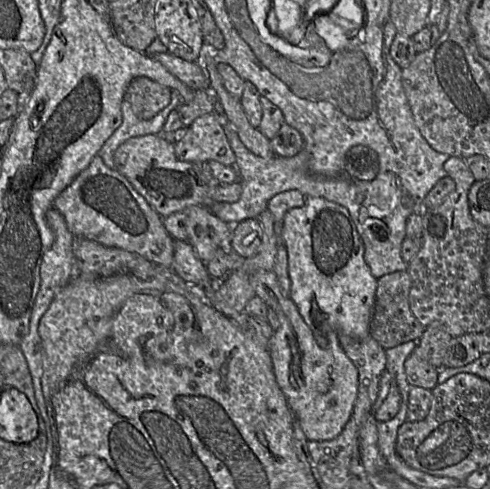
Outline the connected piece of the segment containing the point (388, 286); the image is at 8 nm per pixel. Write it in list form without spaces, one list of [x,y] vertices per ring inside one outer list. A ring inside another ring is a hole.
[[[407,270],[389,273],[377,279],[370,335],[384,350],[396,347],[408,341],[418,341],[424,332],[424,327],[410,309],[410,288],[411,277]]]

